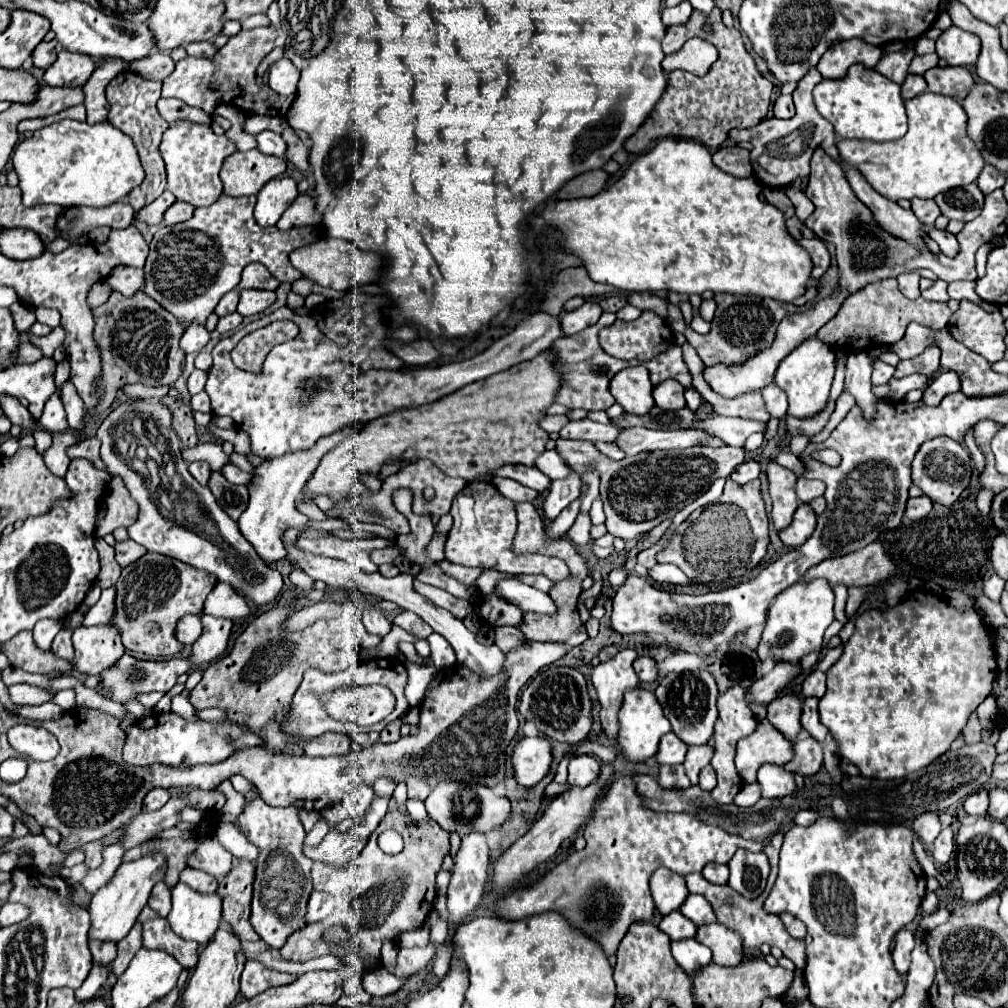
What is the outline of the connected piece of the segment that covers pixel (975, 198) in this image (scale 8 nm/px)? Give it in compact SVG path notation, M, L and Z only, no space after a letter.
M970 183L966 187L948 189L936 195L934 201L938 203L944 217L968 223L980 215L980 209L984 207L984 193L978 189L976 183Z

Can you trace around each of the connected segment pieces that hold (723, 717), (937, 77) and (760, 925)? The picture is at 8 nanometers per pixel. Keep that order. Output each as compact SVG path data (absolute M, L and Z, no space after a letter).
M740 685L730 687L728 691L724 691L718 697L718 709L720 709L720 717L718 717L716 727L714 727L714 757L712 757L712 767L714 767L716 775L718 775L718 785L712 789L712 797L718 803L732 803L734 795L742 789L742 779L740 779L740 775L738 775L738 771L734 767L734 749L736 749L738 739L748 737L750 733L756 731L758 719L750 711L750 707L746 705L744 689Z
M932 67L924 73L924 79L932 93L948 95L956 101L962 101L974 83L966 67Z
M782 833L772 835L770 841L768 841L764 847L763 852L766 853L766 857L768 857L768 861L770 861L771 869L767 879L766 889L764 889L764 893L762 893L758 899L746 899L746 897L742 897L740 893L736 893L736 891L734 891L732 887L728 887L728 885L714 885L714 883L706 881L706 879L702 877L702 873L690 873L690 875L686 875L686 883L688 883L690 893L698 893L698 895L702 895L702 897L706 897L706 899L710 901L710 905L712 905L714 911L716 911L718 923L722 923L722 925L734 929L738 935L742 935L746 949L758 949L762 943L768 943L768 945L772 945L772 947L780 947L782 953L784 953L784 957L788 957L788 959L796 965L798 971L804 971L804 965L806 965L806 943L800 941L800 939L790 937L788 931L786 931L786 927L784 927L784 923L782 923L782 919L780 919L778 915L768 915L768 913L764 911L764 901L766 901L766 897L768 897L768 893L770 893L770 887L772 887L774 879L778 876L782 837L784 837Z

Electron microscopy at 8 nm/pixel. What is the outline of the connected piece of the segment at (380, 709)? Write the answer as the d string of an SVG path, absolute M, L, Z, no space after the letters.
M382 685L342 687L324 695L326 713L334 713L338 721L352 721L356 725L382 721L392 713L394 703L394 693Z

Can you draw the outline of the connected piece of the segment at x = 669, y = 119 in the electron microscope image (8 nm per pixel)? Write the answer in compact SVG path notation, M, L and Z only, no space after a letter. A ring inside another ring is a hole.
M714 7L710 15L694 11L686 25L668 27L662 39L662 51L676 53L682 47L682 43L686 43L692 37L702 37L710 41L720 53L718 61L704 77L668 75L668 85L662 99L656 103L656 107L652 109L648 119L640 125L640 129L624 143L624 149L628 153L640 155L650 147L654 139L670 135L694 139L710 149L718 149L728 139L728 133L732 129L748 129L752 125L758 125L766 117L770 107L772 81L768 81L756 69L752 55L744 49L740 31L724 27L722 11L718 7ZM704 25L710 25L710 31L704 31Z

